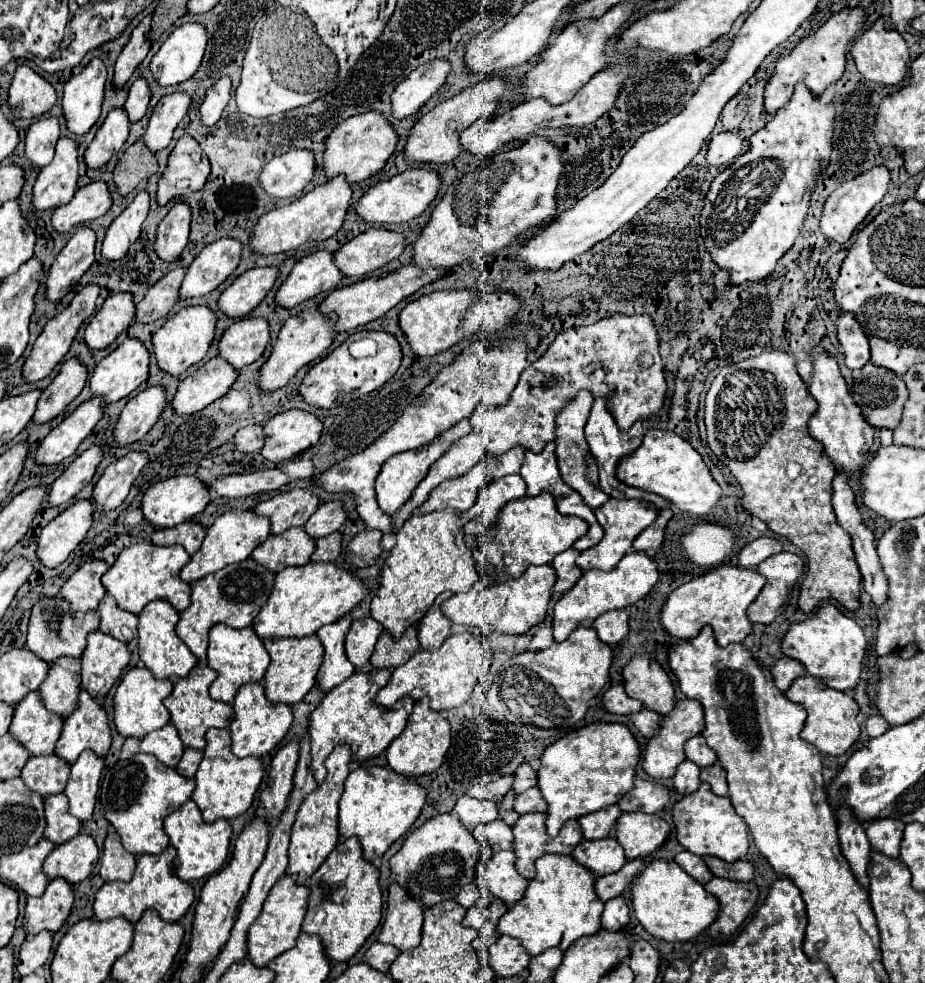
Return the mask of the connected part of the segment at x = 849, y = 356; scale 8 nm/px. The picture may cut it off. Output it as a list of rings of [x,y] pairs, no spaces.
[[[841,311],[837,321],[837,337],[843,347],[845,365],[849,369],[861,369],[869,361],[869,341],[853,313]]]

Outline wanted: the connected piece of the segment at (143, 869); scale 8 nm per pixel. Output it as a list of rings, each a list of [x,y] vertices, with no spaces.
[[[167,847],[159,855],[139,855],[137,857],[137,867],[133,873],[133,879],[129,883],[105,883],[97,893],[95,893],[95,903],[93,903],[93,915],[99,921],[107,921],[113,917],[123,917],[131,923],[139,921],[143,911],[147,909],[157,909],[159,917],[163,921],[179,921],[191,907],[195,895],[193,887],[187,885],[185,881],[179,881],[175,873],[171,873],[171,865],[175,859],[175,849]]]

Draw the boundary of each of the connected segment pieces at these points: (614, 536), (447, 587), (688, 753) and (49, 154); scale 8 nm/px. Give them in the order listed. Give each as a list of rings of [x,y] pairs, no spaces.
[[[609,499],[609,501],[605,501],[603,507],[595,509],[597,523],[603,527],[605,535],[603,535],[603,539],[601,539],[595,547],[591,547],[591,549],[587,549],[587,551],[581,551],[581,555],[579,555],[577,561],[575,561],[577,567],[579,567],[581,571],[589,571],[589,569],[609,571],[609,569],[613,569],[613,567],[621,561],[621,557],[623,557],[627,551],[631,551],[631,545],[633,545],[635,537],[637,537],[645,527],[649,527],[649,525],[655,521],[657,513],[659,513],[659,511],[657,511],[655,505],[649,505],[649,503],[643,503],[643,501],[635,501],[635,499],[629,499],[629,501],[615,501],[615,499]]]
[[[445,509],[427,515],[413,515],[397,531],[397,543],[385,559],[379,589],[371,599],[371,617],[379,621],[393,639],[401,637],[409,625],[415,625],[439,593],[467,591],[475,581],[479,581],[475,559],[463,541],[465,523],[467,521],[461,519],[459,513]]]
[[[695,735],[685,743],[685,757],[691,759],[701,769],[705,769],[707,765],[713,765],[717,761],[717,755],[707,747],[707,743],[703,741],[701,735]]]
[[[39,119],[29,127],[25,135],[25,157],[39,169],[49,165],[55,155],[57,139],[59,139],[59,121]]]

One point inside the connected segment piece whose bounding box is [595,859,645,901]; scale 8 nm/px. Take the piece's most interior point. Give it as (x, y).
(609, 886)

